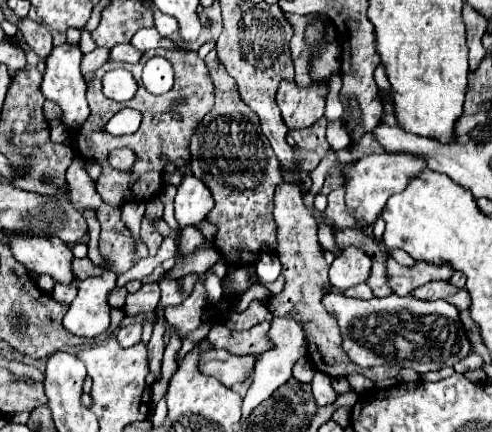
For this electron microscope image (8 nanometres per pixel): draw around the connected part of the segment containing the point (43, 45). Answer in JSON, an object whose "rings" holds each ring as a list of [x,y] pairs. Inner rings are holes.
{"rings":[[[24,19],[20,23],[20,31],[22,31],[24,41],[36,51],[36,55],[46,61],[50,57],[50,51],[52,51],[52,35],[50,35],[50,31],[46,27],[30,21],[30,19]]]}

